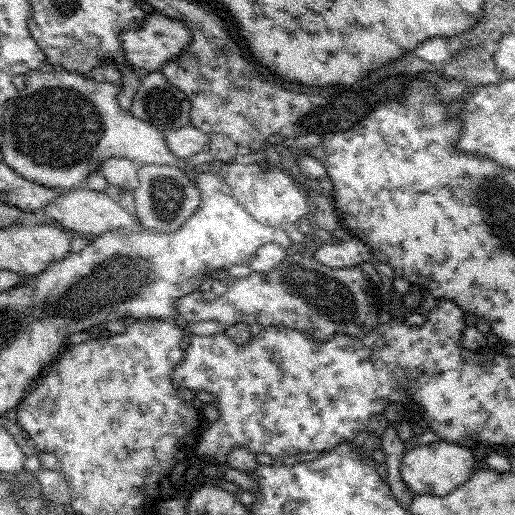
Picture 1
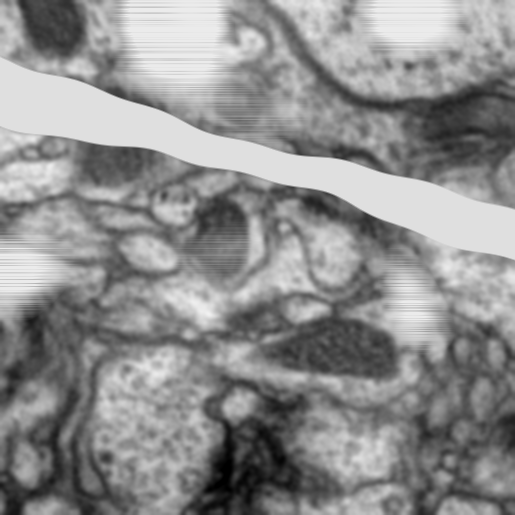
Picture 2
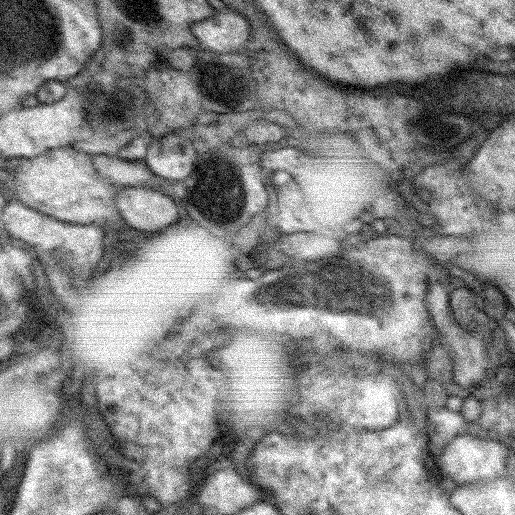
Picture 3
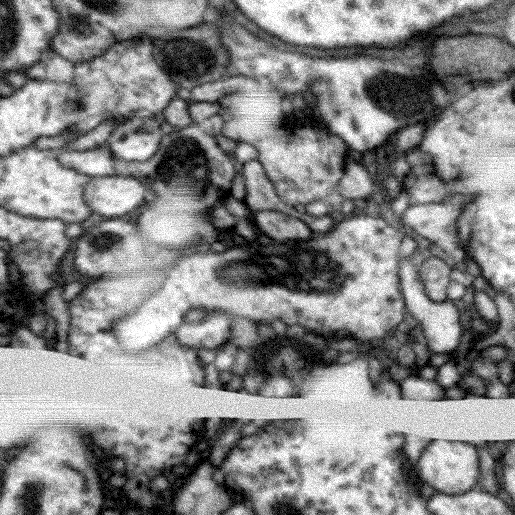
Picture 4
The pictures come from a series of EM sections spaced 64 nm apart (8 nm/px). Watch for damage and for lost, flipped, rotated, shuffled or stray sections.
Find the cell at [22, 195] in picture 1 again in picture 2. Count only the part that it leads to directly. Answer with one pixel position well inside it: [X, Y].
[112, 218]

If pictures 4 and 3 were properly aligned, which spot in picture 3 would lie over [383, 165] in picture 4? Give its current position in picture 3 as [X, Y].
[419, 193]

